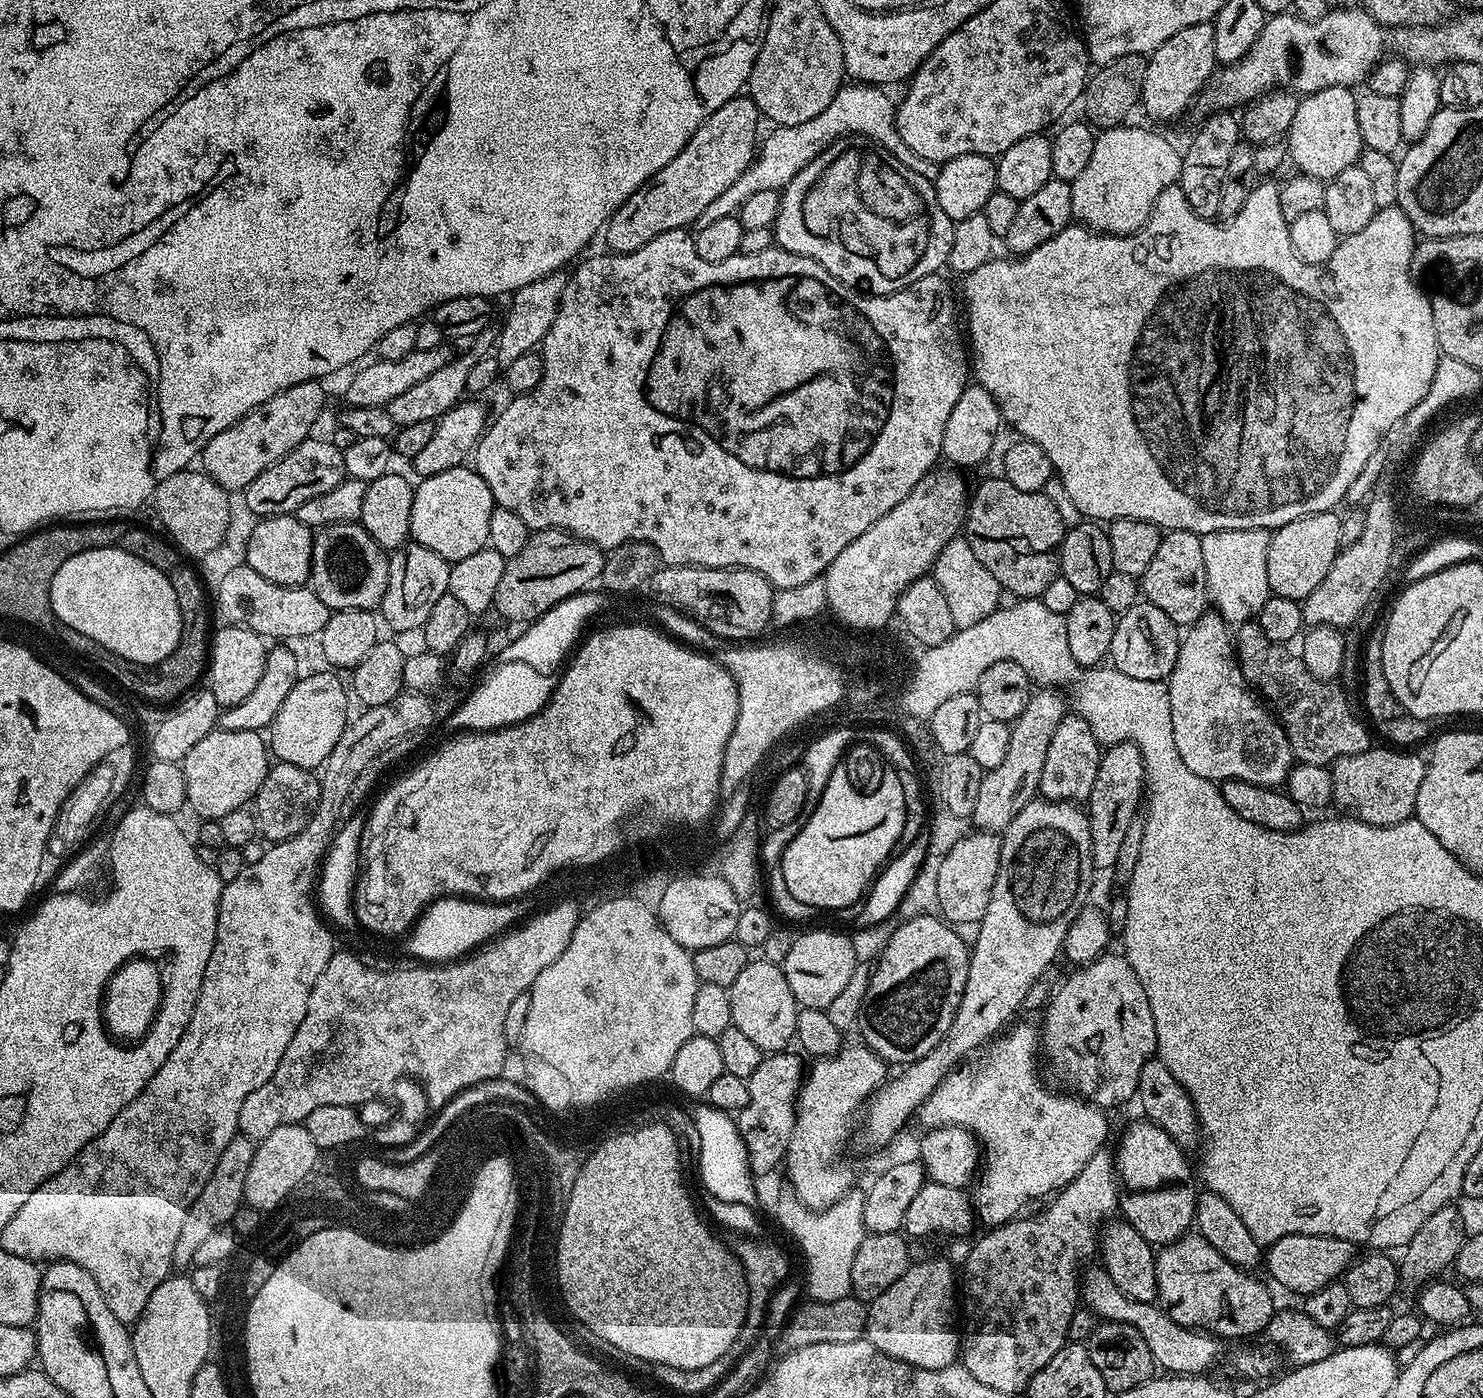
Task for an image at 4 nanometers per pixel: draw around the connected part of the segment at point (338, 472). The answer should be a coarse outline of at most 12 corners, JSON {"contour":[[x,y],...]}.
{"contour":[[331,439],[303,440],[250,486],[257,518],[295,514],[348,476]]}

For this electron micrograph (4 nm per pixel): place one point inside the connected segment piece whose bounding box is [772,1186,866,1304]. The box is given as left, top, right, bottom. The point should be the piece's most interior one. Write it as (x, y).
(828, 1238)

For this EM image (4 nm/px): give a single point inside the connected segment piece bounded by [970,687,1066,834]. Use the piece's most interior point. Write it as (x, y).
(1009, 787)

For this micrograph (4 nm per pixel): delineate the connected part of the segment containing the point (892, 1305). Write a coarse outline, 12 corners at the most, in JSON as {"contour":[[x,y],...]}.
{"contour":[[913,1263],[868,1304],[867,1340],[926,1370],[957,1363],[958,1280]]}

